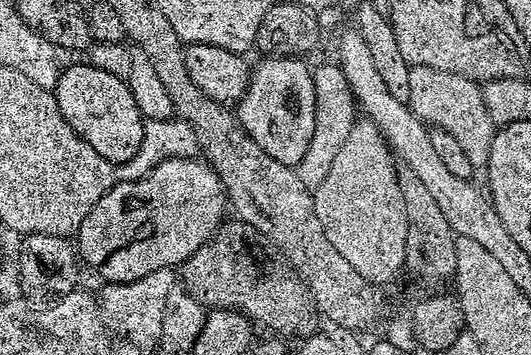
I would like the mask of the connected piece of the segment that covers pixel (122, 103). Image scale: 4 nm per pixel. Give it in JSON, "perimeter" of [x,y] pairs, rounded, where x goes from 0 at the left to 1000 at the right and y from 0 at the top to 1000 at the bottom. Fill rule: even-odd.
{"perimeter":[[[154,175],[111,211],[102,262],[128,355],[136,355],[136,366],[143,366],[151,392],[166,400],[188,445],[217,468],[256,445],[271,394],[275,341],[232,217],[196,208],[196,197],[181,197],[169,177]]]}

